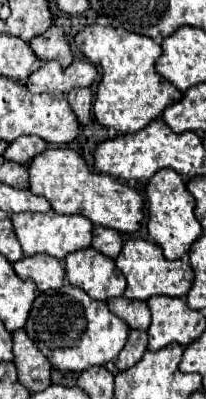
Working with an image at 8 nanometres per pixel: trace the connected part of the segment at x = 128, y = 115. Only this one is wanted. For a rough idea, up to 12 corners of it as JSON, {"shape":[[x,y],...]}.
{"shape":[[95,23],[75,45],[101,69],[95,119],[135,133],[179,101],[153,39]]}

